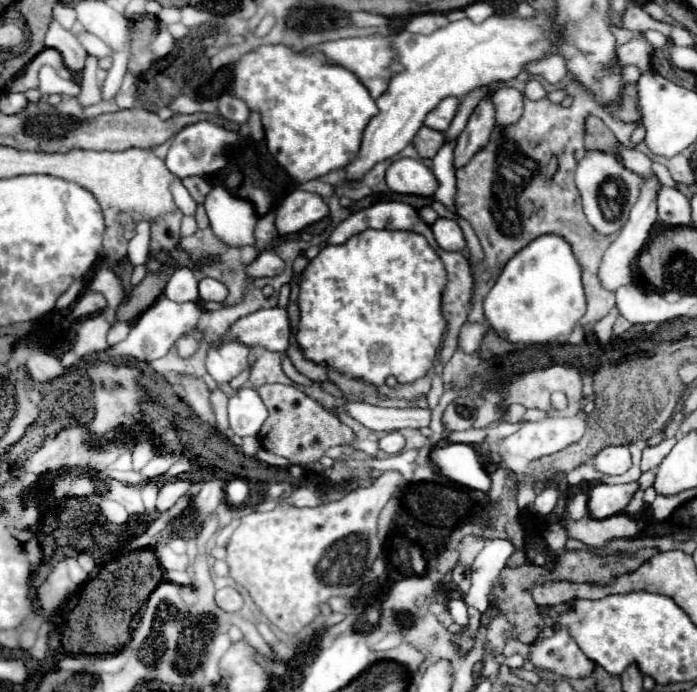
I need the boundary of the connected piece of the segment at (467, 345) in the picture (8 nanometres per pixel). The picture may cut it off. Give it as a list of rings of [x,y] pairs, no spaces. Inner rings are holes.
[[[466,323],[466,325],[460,329],[460,339],[458,339],[460,349],[464,349],[466,353],[476,353],[476,351],[480,349],[482,339],[484,339],[486,333],[488,333],[488,327],[486,327],[486,325]]]

